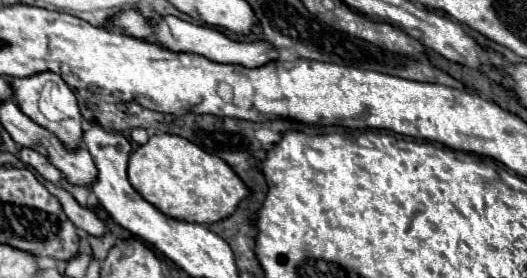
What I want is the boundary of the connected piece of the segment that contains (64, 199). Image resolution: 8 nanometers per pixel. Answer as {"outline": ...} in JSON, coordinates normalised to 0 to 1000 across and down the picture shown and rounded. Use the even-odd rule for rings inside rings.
{"outline":[[[87,658],[87,673],[91,673],[91,687],[95,687],[102,709],[110,709],[110,723],[114,723],[118,745],[121,745],[121,766],[129,773],[129,788],[133,788],[144,817],[159,824],[159,831],[163,831],[167,845],[175,845],[175,853],[197,853],[201,809],[186,788],[186,773],[182,773],[175,752],[152,745],[152,737],[144,730],[144,716],[140,716],[125,680],[118,680],[118,673],[110,673],[110,665]]]}

